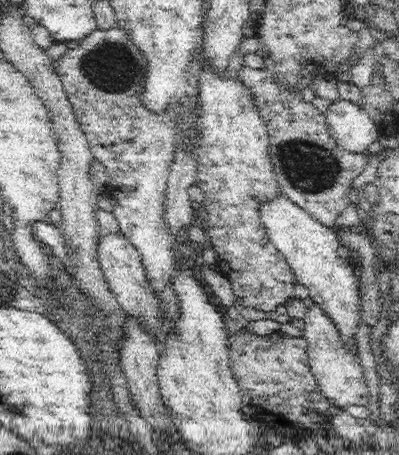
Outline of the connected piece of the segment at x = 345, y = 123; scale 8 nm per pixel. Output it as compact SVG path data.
M331 99L325 114L331 137L340 147L364 154L376 149L380 133L364 106L349 99Z

